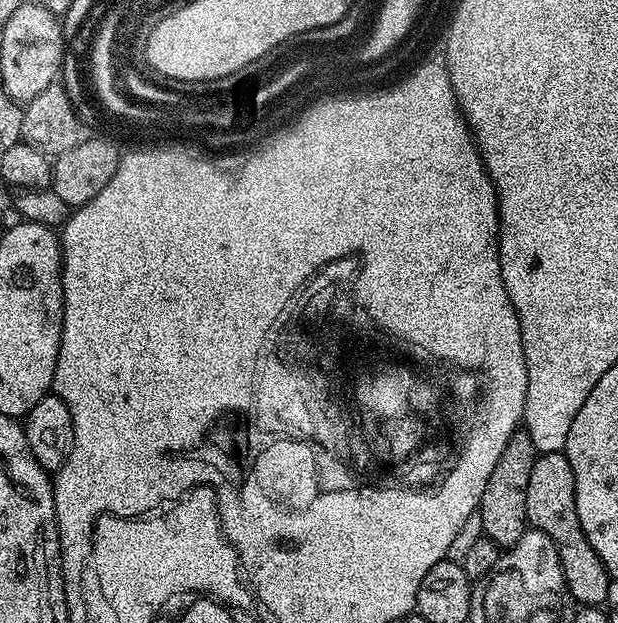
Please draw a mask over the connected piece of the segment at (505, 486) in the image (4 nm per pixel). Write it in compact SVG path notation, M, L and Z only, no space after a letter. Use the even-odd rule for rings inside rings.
M518 430L506 444L482 493L478 513L482 516L484 537L500 548L512 546L527 529L528 484L537 452L525 430Z

